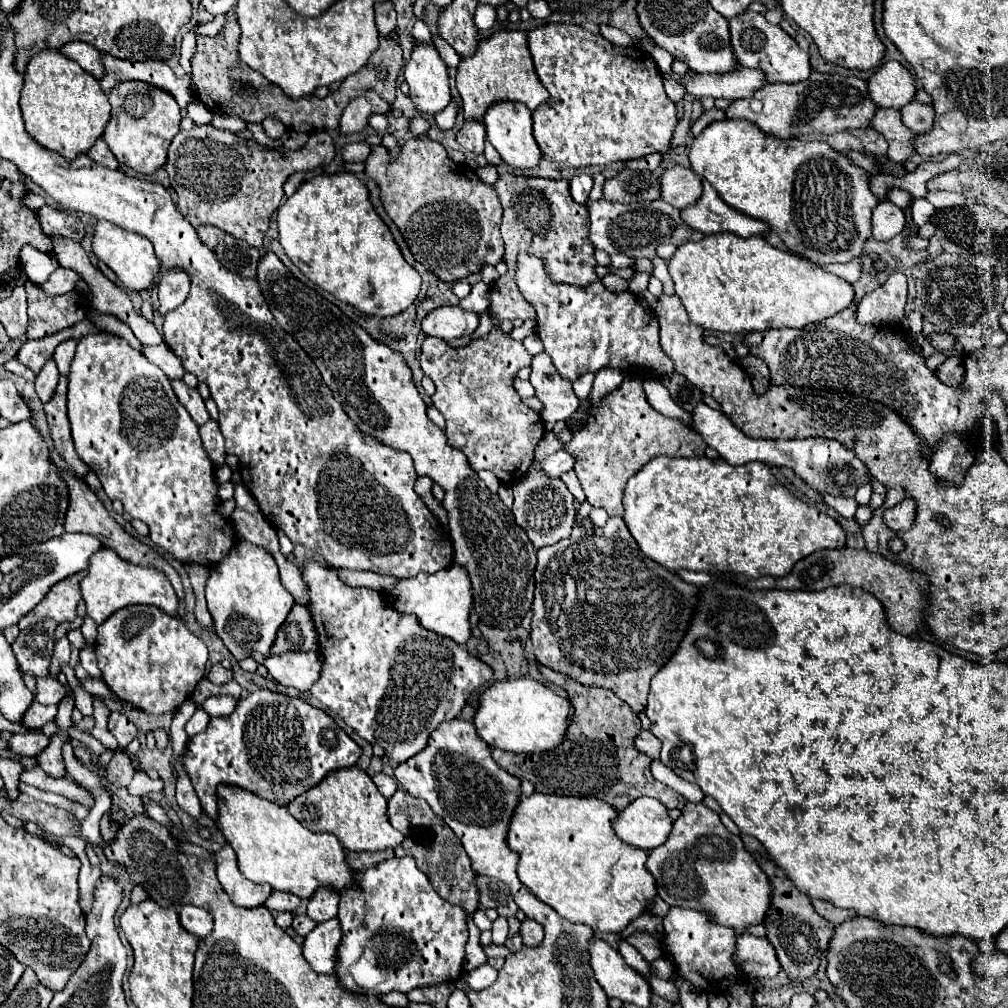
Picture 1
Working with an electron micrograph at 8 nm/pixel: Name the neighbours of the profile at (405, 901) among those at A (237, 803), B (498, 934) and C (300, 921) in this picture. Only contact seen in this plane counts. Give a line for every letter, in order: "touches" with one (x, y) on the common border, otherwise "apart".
A: touches (352, 887)
B: apart
C: apart

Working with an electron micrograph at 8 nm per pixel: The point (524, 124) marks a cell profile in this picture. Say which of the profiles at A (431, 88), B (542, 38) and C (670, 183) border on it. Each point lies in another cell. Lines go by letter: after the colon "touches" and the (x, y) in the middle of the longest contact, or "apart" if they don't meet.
A: apart
B: touches (534, 135)
C: apart

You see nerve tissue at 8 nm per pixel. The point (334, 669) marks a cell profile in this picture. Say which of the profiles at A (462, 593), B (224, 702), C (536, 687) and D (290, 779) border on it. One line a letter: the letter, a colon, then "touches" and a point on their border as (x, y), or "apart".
A: touches (419, 622)
B: apart
C: touches (485, 688)
D: touches (327, 710)

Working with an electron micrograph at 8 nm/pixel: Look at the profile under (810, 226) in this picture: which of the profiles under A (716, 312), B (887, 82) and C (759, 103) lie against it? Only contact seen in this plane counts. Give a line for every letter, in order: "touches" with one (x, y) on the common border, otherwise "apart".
A: touches (810, 261)
B: apart
C: touches (760, 131)

